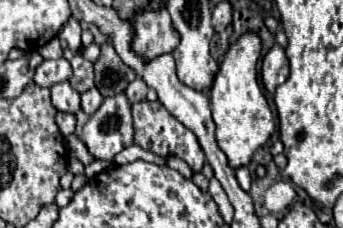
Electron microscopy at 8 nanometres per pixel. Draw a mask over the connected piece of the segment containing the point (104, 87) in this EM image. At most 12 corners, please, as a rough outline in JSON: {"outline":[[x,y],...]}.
{"outline":[[110,43],[94,63],[96,87],[104,97],[122,93],[134,81]]}

